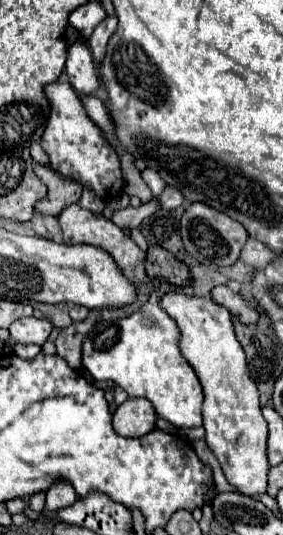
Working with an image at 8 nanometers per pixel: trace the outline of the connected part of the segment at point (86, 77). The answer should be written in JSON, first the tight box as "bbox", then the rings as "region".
{"bbox":[64,43,100,93],"region":[[[74,43],[68,47],[68,57],[66,57],[66,67],[64,67],[70,85],[74,87],[76,93],[94,93],[100,83],[98,83],[98,73],[94,65],[94,57],[90,53],[90,47],[86,43]]]}

